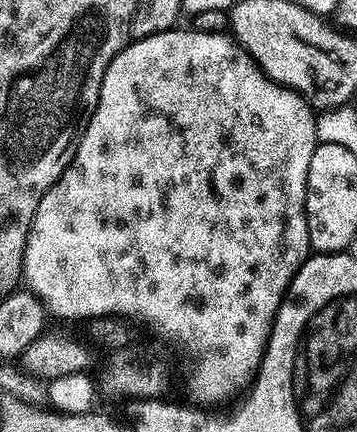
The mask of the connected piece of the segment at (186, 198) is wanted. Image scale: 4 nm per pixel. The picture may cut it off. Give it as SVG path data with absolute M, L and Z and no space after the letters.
M176 28L128 41L123 51L111 61L101 80L97 108L79 135L79 146L73 160L53 188L45 192L41 204L37 204L23 257L22 281L26 289L42 302L43 309L51 316L88 320L111 315L144 322L157 337L172 342L187 357L187 394L196 407L229 401L238 390L246 391L255 381L255 371L267 351L271 326L287 297L291 281L313 253L305 196L309 160L313 160L317 145L316 119L316 111L307 99L268 78L258 62L230 33L210 34L192 28Z

